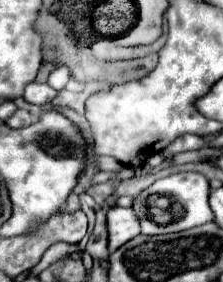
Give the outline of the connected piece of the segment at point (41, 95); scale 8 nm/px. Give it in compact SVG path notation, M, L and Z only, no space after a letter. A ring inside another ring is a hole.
M29 83L29 85L25 87L25 93L23 93L23 97L25 97L29 103L35 103L35 105L51 103L55 95L57 95L57 91L55 91L53 87L49 87L47 83Z

